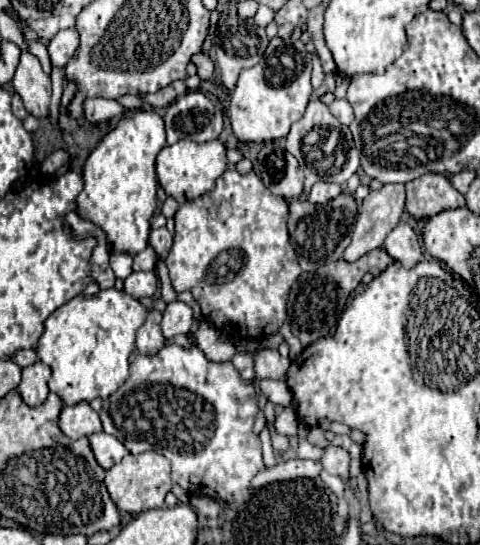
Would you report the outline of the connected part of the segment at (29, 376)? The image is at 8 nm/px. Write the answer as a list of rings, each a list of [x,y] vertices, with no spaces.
[[[41,361],[23,369],[23,379],[21,379],[17,391],[29,407],[37,407],[47,399],[49,377],[51,377],[51,369],[47,365],[43,365]]]

